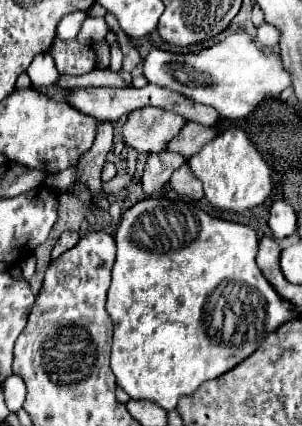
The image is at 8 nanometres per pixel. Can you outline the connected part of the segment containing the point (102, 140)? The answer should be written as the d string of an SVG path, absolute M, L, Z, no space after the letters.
M100 121L96 139L92 147L78 159L76 171L78 171L78 183L86 185L94 195L100 193L100 171L102 165L106 163L106 155L112 149L112 123Z

